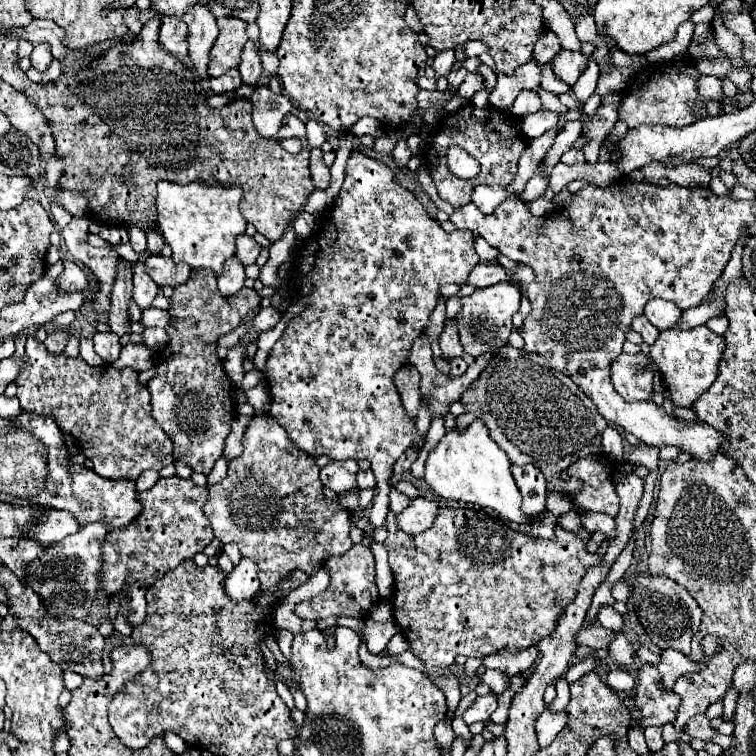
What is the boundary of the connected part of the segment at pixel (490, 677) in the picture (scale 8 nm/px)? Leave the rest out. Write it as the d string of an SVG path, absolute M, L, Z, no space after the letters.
M487 669L483 673L483 683L491 687L491 691L495 695L499 695L503 689L507 689L507 683L509 683L509 675L507 673L501 673L501 671L493 671L493 669Z

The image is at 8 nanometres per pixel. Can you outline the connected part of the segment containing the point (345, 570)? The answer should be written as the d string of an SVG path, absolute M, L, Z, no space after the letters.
M363 543L353 545L347 553L339 557L331 557L325 561L331 573L331 583L329 587L315 597L313 601L305 601L297 605L297 615L301 619L321 619L329 615L343 615L343 617L367 617L371 607L379 601L379 593L375 587L375 557L369 547Z

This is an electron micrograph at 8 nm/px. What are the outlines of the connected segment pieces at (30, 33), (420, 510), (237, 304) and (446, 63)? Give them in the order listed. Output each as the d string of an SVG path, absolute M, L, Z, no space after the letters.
M33 19L33 23L29 23L27 27L21 29L21 35L19 35L19 29L9 31L9 35L17 35L17 37L23 37L23 39L29 39L35 45L37 43L49 43L55 59L61 59L61 57L65 57L69 53L69 49L63 43L65 31L61 27L57 27L55 23L51 23L51 21Z
M417 497L417 499L411 501L409 507L405 507L397 515L397 521L399 521L399 527L405 533L417 535L417 533L423 533L425 529L429 529L433 525L433 521L437 517L437 511L439 511L437 501L427 499L427 497Z
M195 269L189 277L189 283L177 285L173 289L171 307L167 309L171 323L165 327L169 335L169 343L163 350L165 367L155 367L155 377L147 383L147 389L151 393L151 409L153 419L161 425L161 429L167 433L167 437L173 441L175 459L187 463L193 471L209 473L215 465L215 461L223 455L225 439L231 429L231 421L235 419L235 393L229 377L225 375L223 361L217 357L217 340L222 334L231 333L251 311L257 309L261 297L257 291L243 287L239 293L231 297L223 297L217 289L217 275L209 269Z
M445 49L445 51L437 51L433 57L433 69L437 75L447 75L451 71L455 63L455 53L453 49Z

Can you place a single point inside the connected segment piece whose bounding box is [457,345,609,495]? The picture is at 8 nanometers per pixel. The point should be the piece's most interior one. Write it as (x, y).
(536, 415)

